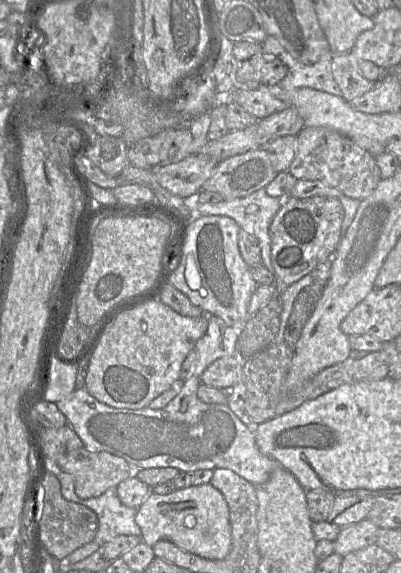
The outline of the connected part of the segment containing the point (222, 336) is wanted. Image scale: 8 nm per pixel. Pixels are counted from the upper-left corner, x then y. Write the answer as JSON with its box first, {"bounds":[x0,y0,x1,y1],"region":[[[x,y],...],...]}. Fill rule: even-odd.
{"bounds":[56,315,281,485],"region":[[[216,315],[208,316],[208,328],[203,337],[195,344],[197,352],[194,375],[184,381],[181,391],[162,409],[149,407],[137,410],[110,407],[93,397],[87,389],[75,389],[68,396],[56,402],[58,409],[65,415],[69,425],[82,440],[84,447],[91,452],[105,451],[123,458],[131,469],[131,477],[137,476],[139,469],[173,467],[179,471],[193,473],[197,470],[229,469],[254,485],[267,482],[274,469],[281,464],[265,456],[256,444],[253,427],[244,424],[227,404],[207,404],[197,396],[204,370],[215,360],[231,356],[237,350],[237,342],[242,329],[234,329]]]}

